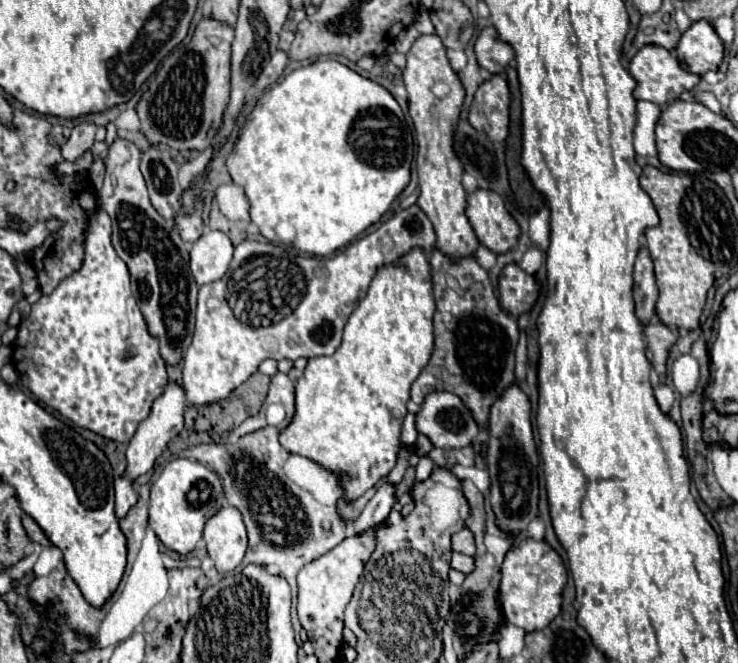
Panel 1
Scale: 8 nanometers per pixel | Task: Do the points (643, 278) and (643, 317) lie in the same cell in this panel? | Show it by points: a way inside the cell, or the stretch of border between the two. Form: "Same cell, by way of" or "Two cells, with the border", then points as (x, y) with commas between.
Same cell, by way of (651, 298)

